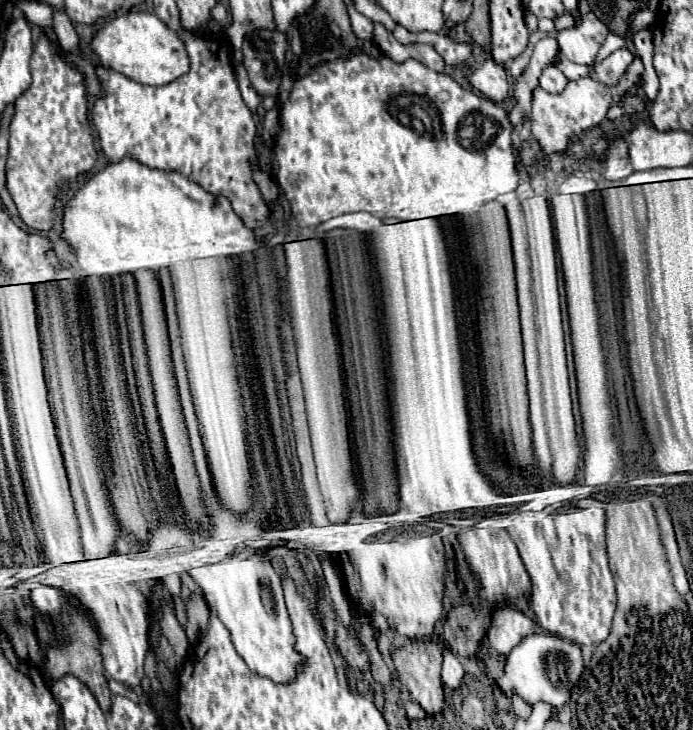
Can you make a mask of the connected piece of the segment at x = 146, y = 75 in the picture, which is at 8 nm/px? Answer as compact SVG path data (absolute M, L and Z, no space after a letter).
M129 12L105 22L91 38L89 46L105 68L111 68L139 84L163 86L189 70L189 58L183 42L155 14L149 12Z

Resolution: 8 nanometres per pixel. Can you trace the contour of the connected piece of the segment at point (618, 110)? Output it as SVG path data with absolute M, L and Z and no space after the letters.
M633 94L633 96L623 96L619 102L615 102L609 112L607 118L609 120L619 120L625 116L633 116L633 114L641 114L645 112L645 98Z

